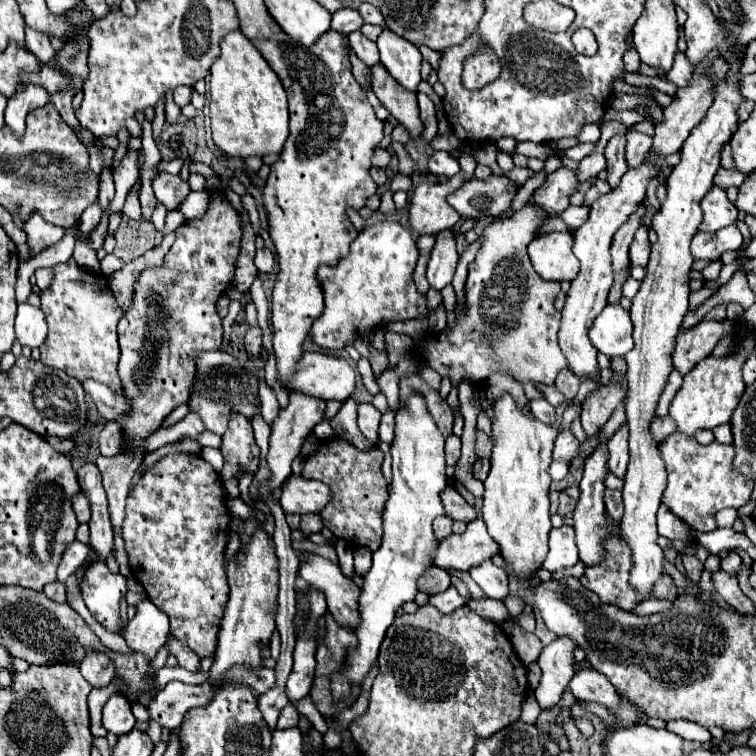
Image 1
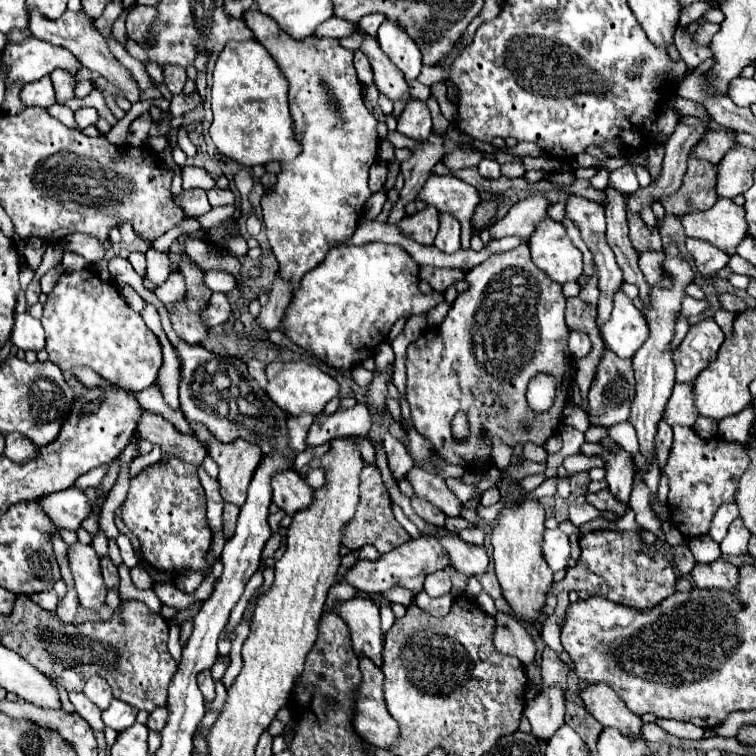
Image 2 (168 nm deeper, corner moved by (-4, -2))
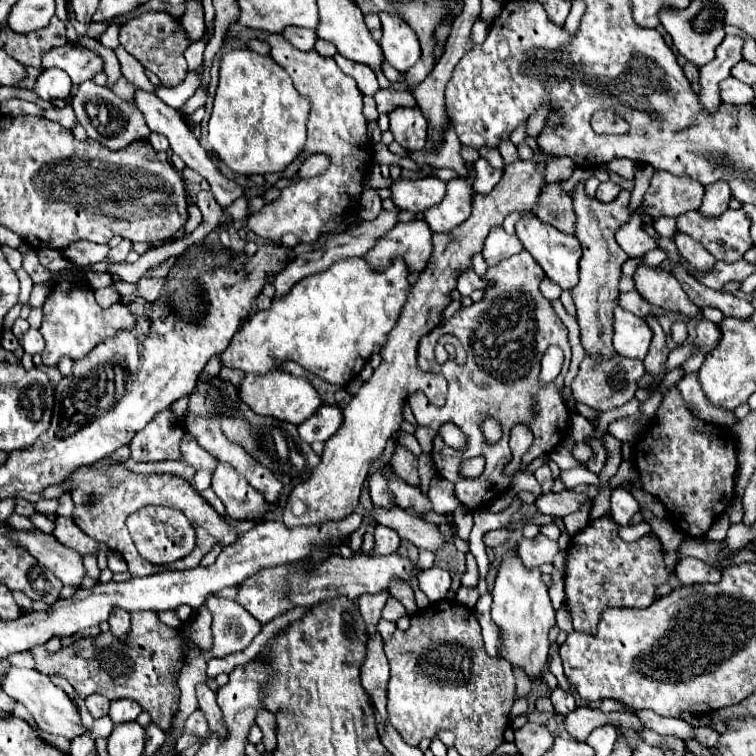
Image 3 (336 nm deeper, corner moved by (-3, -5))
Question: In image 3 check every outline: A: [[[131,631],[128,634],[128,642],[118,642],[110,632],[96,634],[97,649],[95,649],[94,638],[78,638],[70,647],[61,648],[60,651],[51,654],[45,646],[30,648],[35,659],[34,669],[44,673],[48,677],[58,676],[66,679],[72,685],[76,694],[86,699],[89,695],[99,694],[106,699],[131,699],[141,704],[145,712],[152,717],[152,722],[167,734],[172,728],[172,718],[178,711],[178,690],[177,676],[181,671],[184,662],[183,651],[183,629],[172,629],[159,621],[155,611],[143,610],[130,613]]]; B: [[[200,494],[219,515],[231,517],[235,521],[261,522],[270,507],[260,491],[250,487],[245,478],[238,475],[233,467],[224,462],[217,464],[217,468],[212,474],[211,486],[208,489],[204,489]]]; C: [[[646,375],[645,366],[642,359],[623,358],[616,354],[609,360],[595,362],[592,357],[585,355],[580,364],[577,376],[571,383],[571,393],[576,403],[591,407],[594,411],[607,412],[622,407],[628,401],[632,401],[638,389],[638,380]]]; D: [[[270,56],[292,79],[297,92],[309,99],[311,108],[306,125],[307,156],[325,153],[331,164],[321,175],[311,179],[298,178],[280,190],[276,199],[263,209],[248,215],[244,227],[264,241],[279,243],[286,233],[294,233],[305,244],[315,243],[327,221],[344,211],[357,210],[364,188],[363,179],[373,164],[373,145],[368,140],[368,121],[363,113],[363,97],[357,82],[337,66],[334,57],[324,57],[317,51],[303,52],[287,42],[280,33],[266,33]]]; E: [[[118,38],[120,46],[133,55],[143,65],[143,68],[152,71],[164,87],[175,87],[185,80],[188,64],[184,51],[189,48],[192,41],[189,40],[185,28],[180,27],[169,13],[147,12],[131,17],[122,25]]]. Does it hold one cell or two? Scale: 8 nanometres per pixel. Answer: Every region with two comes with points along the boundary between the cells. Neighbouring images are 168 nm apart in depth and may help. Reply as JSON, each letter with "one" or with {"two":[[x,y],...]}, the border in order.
{"A":"one","B":{"two":[[210,486],[221,501],[226,515]]},"C":"one","D":"one","E":"one"}

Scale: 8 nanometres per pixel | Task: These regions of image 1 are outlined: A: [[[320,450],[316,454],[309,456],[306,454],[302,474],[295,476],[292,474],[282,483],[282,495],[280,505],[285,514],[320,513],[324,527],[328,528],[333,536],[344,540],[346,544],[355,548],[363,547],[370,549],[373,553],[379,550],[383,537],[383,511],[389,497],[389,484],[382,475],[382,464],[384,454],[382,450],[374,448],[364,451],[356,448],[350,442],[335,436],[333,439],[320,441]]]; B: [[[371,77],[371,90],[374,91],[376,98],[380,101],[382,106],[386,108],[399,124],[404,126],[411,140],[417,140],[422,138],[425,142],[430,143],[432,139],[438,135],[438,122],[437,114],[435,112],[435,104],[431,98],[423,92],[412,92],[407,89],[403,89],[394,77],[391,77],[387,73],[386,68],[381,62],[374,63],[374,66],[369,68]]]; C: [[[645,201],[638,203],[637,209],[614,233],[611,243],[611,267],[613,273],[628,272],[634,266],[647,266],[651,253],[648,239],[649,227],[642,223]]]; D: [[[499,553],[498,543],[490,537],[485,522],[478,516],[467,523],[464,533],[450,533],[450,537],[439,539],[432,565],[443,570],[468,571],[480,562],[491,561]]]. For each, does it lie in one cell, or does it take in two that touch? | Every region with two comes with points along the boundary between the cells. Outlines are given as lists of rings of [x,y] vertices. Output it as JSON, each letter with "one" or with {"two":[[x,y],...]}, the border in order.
{"A":{"two":[[300,475],[321,481],[329,490],[329,502],[320,512]]},"B":{"two":[[417,92],[418,115],[423,126],[420,133],[421,137]]},"C":{"two":[[642,223],[633,235],[628,248],[631,266]]},"D":"one"}

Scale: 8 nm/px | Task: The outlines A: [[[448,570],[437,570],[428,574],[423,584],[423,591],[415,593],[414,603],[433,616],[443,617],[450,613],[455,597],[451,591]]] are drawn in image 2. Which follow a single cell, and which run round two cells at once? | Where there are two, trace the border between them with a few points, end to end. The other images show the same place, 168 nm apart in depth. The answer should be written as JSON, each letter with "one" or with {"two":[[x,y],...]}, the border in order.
{"A":{"two":[[422,591],[425,591],[432,597],[448,593]]}}

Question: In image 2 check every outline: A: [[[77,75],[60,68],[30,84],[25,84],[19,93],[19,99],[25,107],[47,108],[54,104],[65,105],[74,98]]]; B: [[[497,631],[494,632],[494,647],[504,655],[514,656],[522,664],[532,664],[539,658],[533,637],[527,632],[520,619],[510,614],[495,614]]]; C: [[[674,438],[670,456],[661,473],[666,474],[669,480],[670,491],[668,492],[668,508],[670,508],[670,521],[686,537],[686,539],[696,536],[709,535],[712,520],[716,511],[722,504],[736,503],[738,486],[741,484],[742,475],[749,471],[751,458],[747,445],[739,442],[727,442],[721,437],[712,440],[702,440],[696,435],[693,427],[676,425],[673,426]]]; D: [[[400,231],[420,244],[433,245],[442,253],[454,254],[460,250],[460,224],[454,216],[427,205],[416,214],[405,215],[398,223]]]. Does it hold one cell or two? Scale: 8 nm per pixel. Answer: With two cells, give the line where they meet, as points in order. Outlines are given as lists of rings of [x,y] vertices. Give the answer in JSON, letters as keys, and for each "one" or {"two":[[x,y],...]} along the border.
{"A":{"two":[[49,75],[53,89],[57,103]]},"B":"one","C":"one","D":{"two":[[441,213],[439,227],[433,244]]}}

